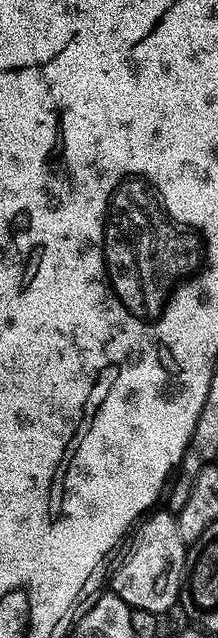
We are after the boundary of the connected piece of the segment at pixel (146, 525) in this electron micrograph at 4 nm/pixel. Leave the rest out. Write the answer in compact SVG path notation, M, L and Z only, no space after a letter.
M152 513L139 524L132 543L132 552L112 579L111 590L132 610L145 610L159 617L167 611L177 610L180 594L186 586L189 544L182 541L178 533L178 519L175 514L156 515Z

